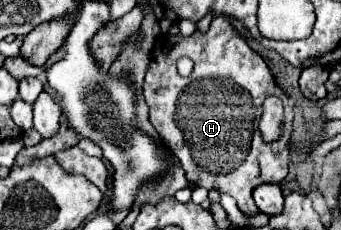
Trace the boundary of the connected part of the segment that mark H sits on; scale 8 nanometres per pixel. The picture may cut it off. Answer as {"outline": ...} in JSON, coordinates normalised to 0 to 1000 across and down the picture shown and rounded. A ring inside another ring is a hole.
{"outline":[[[628,70],[604,139],[575,130],[563,157],[469,157],[440,235],[422,339],[422,426],[440,470],[446,548],[499,652],[516,661],[557,800],[674,843],[692,861],[698,904],[733,930],[757,922],[739,826],[780,791],[821,800],[839,774],[862,478],[774,252],[727,200],[663,70]],[[528,243],[569,261],[569,304],[551,339],[534,339],[516,313],[516,261]],[[792,409],[833,443],[839,522],[827,600],[804,626],[774,626],[757,522],[768,443]],[[669,704],[704,713],[669,730]]]}

